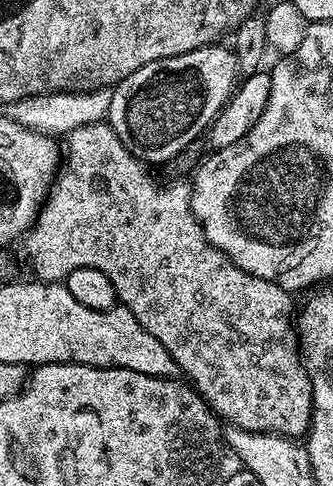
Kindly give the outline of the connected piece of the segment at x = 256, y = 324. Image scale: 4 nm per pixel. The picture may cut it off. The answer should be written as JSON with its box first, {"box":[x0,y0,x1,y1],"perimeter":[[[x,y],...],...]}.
{"box":[23,120,313,438],"perimeter":[[[104,120],[73,128],[64,141],[65,166],[62,169],[60,166],[44,198],[43,208],[38,213],[37,220],[33,222],[33,228],[23,237],[25,249],[29,252],[29,261],[33,264],[32,276],[38,281],[61,283],[71,275],[71,271],[79,267],[95,267],[95,271],[103,271],[103,275],[111,279],[111,287],[115,287],[118,302],[129,309],[131,315],[135,315],[135,319],[139,319],[139,323],[143,323],[143,327],[147,327],[147,331],[151,331],[151,335],[155,335],[155,339],[159,339],[159,343],[167,347],[167,351],[171,351],[171,359],[175,359],[178,370],[190,377],[188,380],[192,388],[200,393],[201,398],[208,403],[210,409],[222,422],[256,433],[277,433],[280,437],[304,438],[309,432],[313,414],[313,382],[303,364],[299,348],[294,321],[295,305],[293,309],[293,301],[289,298],[292,297],[290,290],[279,287],[267,279],[259,279],[259,275],[251,275],[243,271],[243,267],[239,267],[227,255],[223,255],[223,251],[210,245],[201,222],[193,214],[193,190],[190,182],[169,181],[164,185],[146,162],[131,155],[131,151],[123,147],[123,139],[119,139],[119,135],[115,135],[115,131]]]}

